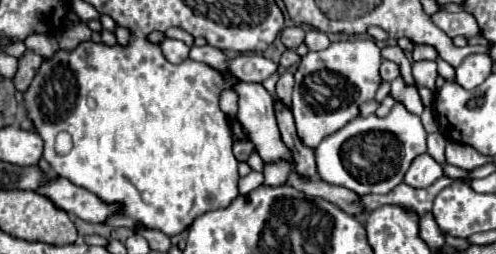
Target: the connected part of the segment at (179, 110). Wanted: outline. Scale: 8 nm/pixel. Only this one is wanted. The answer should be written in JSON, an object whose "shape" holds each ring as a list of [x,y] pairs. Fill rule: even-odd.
{"shape":[[[144,37],[132,39],[128,47],[120,47],[120,45],[106,47],[102,43],[86,41],[86,43],[80,43],[74,51],[58,51],[52,59],[46,59],[42,63],[32,85],[24,93],[24,107],[26,107],[28,117],[36,125],[38,135],[44,139],[44,159],[52,165],[52,171],[56,171],[56,175],[66,177],[70,183],[92,191],[102,203],[120,205],[116,215],[130,217],[130,219],[138,221],[144,229],[156,229],[168,237],[174,237],[174,235],[180,235],[182,231],[186,231],[194,223],[196,217],[200,217],[208,211],[214,211],[214,209],[222,209],[222,207],[230,205],[230,201],[234,201],[234,197],[238,197],[238,161],[232,155],[232,135],[230,135],[230,127],[228,127],[228,117],[222,113],[222,109],[218,105],[220,93],[224,89],[230,89],[230,83],[224,79],[224,73],[220,73],[204,63],[196,63],[192,59],[172,65],[162,55],[160,45],[154,45]],[[60,131],[70,133],[70,137],[74,141],[72,151],[64,157],[56,155],[56,151],[54,151],[54,139]]]}

